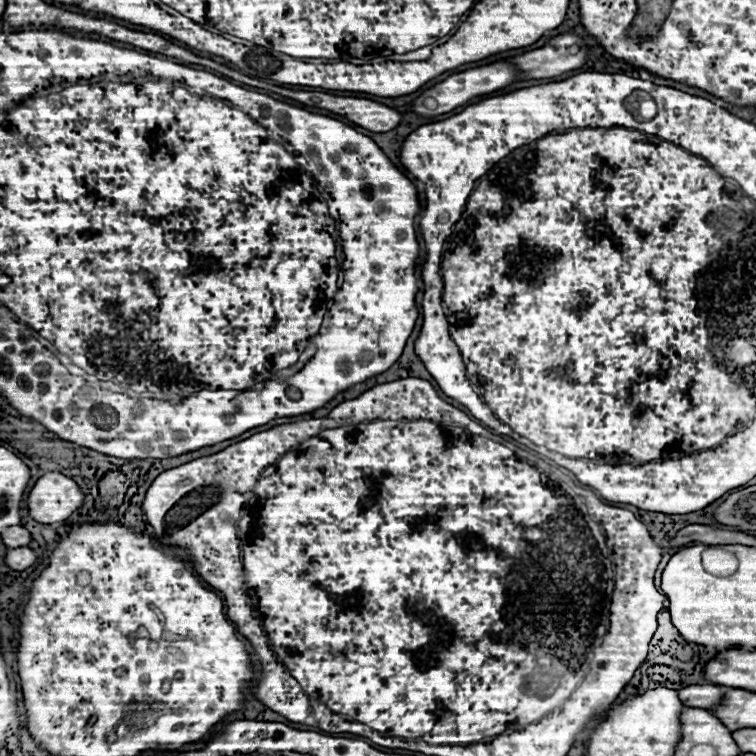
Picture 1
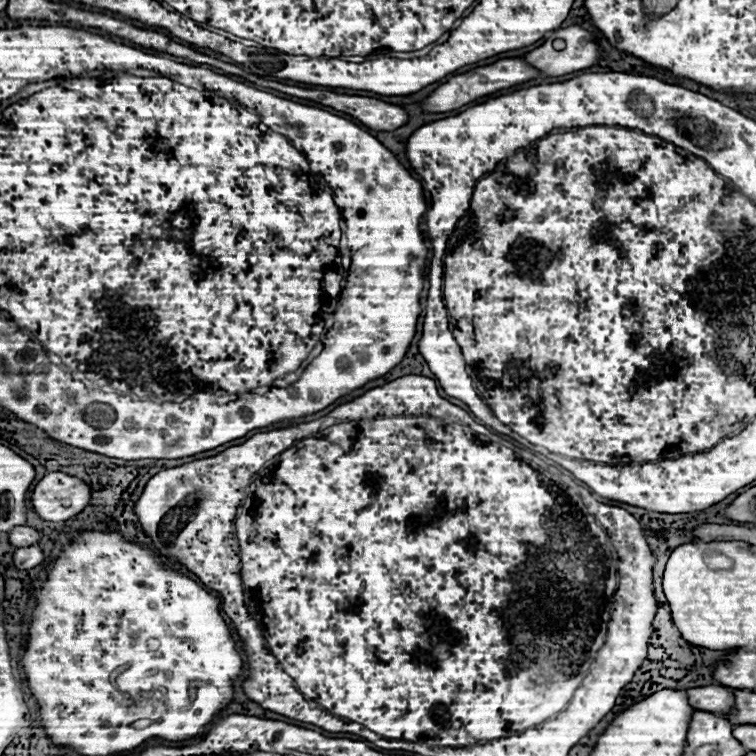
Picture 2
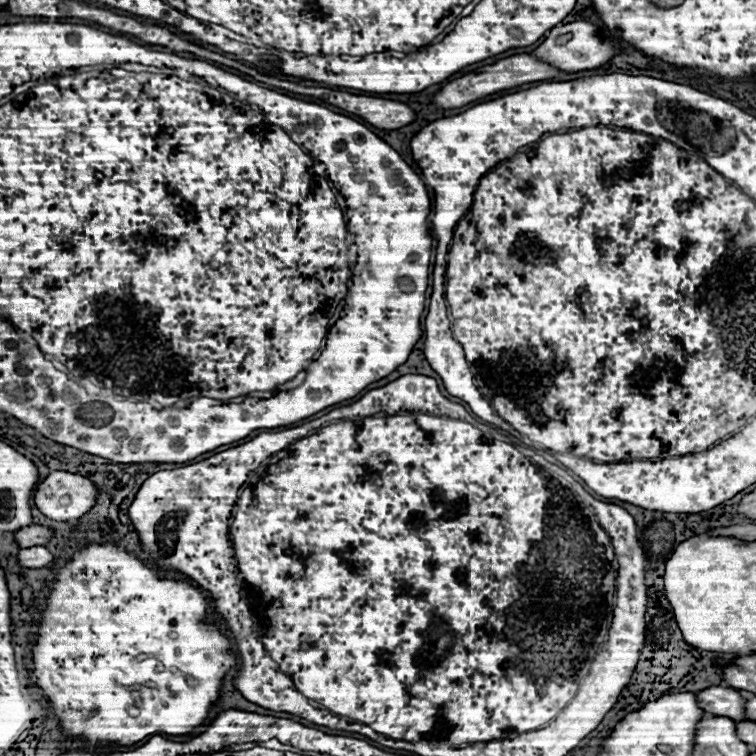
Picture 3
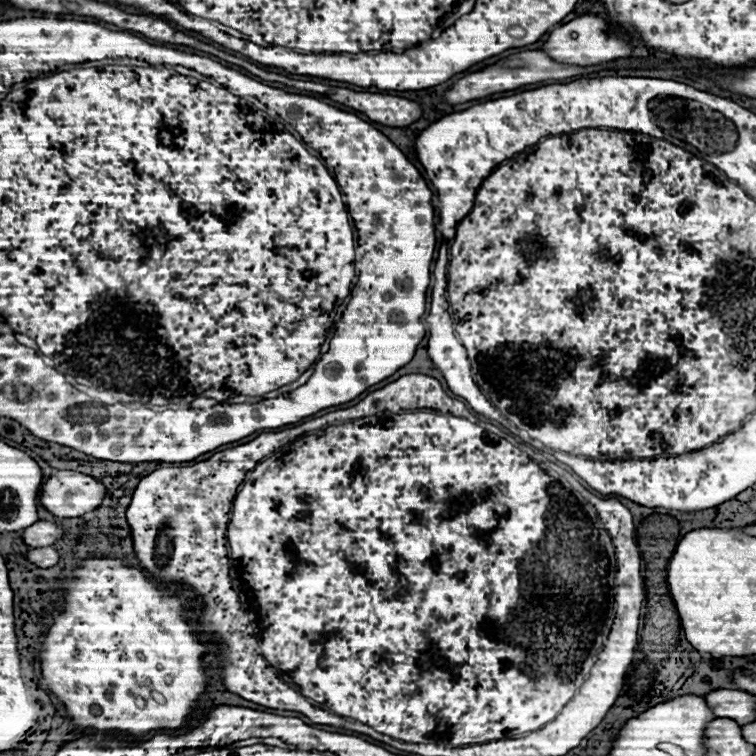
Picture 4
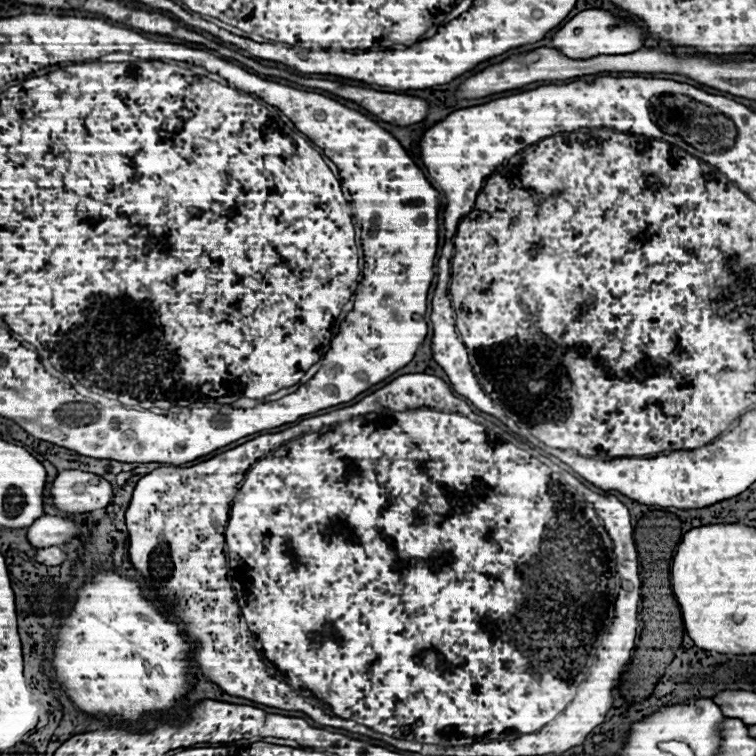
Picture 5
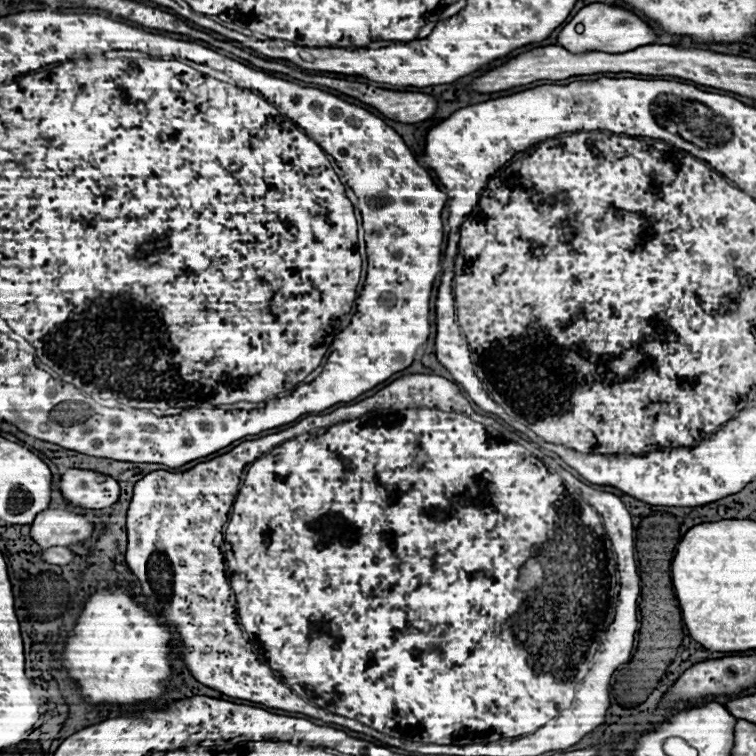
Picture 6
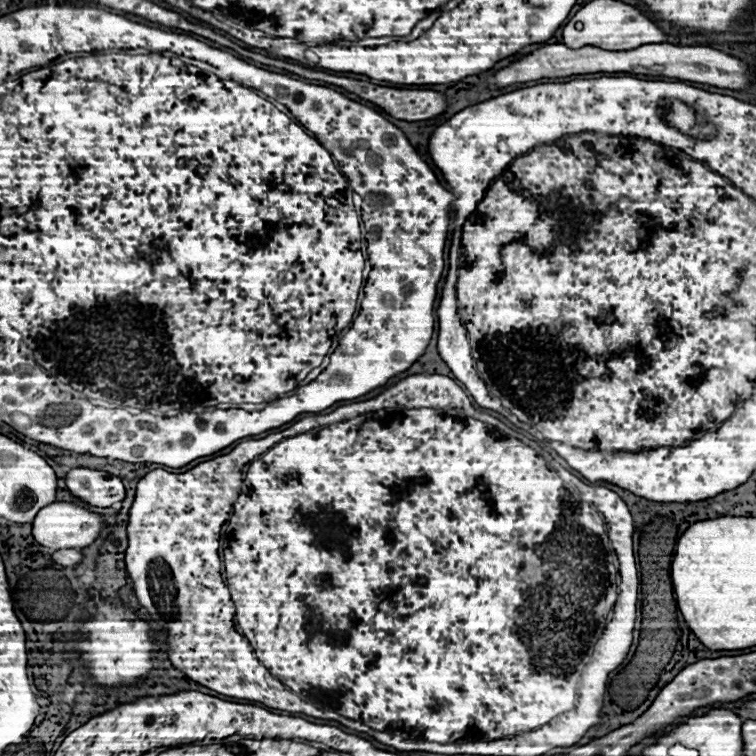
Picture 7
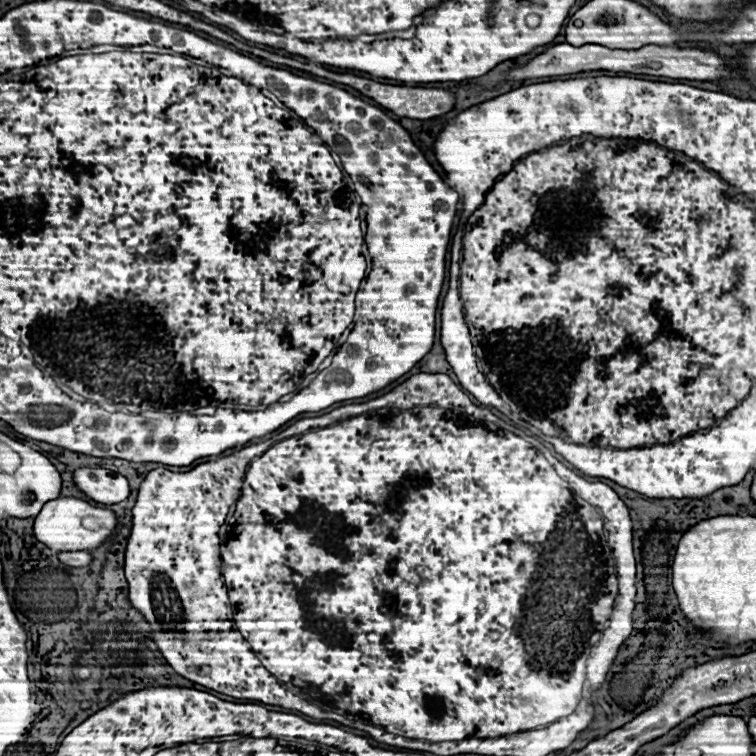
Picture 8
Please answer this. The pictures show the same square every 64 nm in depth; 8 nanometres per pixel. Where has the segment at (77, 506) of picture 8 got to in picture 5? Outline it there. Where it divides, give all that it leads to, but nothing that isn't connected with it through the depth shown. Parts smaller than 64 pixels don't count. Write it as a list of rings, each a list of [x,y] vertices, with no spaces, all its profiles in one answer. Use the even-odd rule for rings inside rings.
[[[40,516],[28,528],[28,542],[38,546],[60,546],[78,534],[78,526],[64,516]]]

